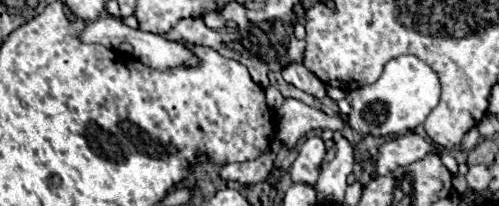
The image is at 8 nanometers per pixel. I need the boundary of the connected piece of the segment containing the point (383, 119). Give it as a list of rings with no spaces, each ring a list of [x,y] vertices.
[[[400,55],[386,63],[384,73],[376,83],[354,89],[348,95],[352,99],[352,111],[348,113],[346,121],[354,131],[374,137],[404,135],[422,125],[428,113],[438,105],[440,81],[424,61],[416,59],[414,55]]]

